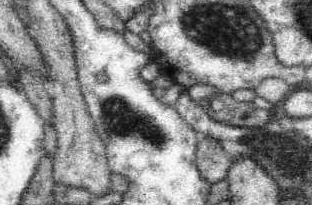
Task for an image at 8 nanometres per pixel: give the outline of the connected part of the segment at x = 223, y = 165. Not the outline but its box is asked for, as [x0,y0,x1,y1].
[195,137,233,184]

